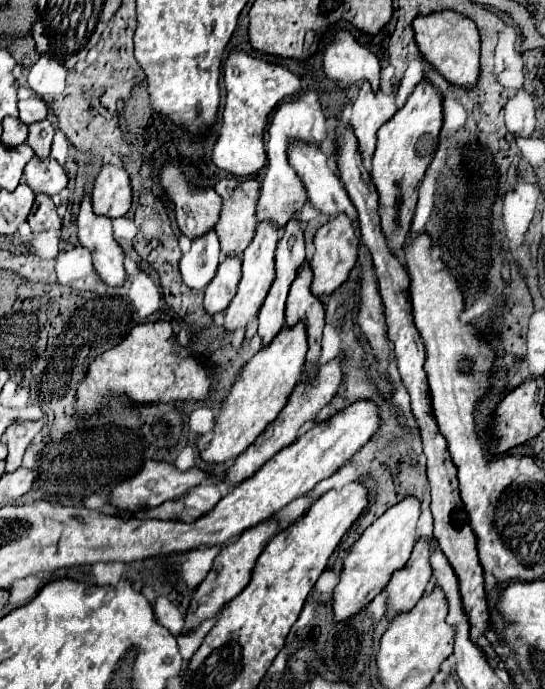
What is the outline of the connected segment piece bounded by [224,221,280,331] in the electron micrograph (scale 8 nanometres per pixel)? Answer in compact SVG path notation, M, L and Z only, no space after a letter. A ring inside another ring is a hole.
M272 221L258 223L254 239L246 247L246 251L242 253L242 279L240 279L236 297L232 299L232 303L226 309L226 317L224 317L226 329L234 331L240 327L246 327L250 323L250 319L260 311L260 307L268 295L268 289L274 281L274 251L276 251L278 239L280 239L278 225L272 225Z

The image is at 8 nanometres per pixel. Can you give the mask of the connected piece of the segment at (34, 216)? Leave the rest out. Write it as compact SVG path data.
M36 195L34 205L38 205L38 209L32 211L30 217L28 217L28 223L30 223L34 233L42 233L42 231L62 227L62 221L60 221L60 217L56 213L56 205L48 195Z

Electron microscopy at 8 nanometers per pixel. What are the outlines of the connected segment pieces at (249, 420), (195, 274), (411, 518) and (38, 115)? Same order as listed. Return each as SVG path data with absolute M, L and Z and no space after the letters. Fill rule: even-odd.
M302 323L294 327L284 327L270 345L264 345L242 369L238 381L232 385L228 397L224 399L222 411L216 417L216 425L212 433L206 433L198 439L198 451L208 463L222 463L232 457L238 457L248 445L256 441L256 437L272 423L278 413L286 407L290 393L296 383L302 379L306 365L308 337L306 327Z
M210 229L210 233L204 233L202 237L196 237L192 241L188 253L182 253L180 273L188 287L204 289L214 279L218 265L220 265L218 235L214 233L214 229Z
M408 495L400 503L392 505L384 515L380 515L364 533L362 537L352 545L344 569L342 579L334 589L334 619L344 621L352 615L356 615L362 607L366 607L384 587L386 581L390 581L392 573L406 565L410 559L410 553L416 543L416 525L420 517L420 499Z
M30 97L26 101L18 101L18 109L20 109L20 119L26 125L42 121L48 115L48 107L40 97Z

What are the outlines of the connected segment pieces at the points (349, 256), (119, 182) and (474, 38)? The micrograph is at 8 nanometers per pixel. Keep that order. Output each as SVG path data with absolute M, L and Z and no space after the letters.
M340 213L338 217L330 219L326 225L322 225L314 237L314 245L316 251L310 259L310 265L314 269L314 283L312 283L312 291L324 299L324 295L330 295L334 289L338 289L346 279L350 269L356 263L358 257L358 243L360 243L360 233L358 233L358 225L356 221L350 221L350 217L346 217L346 213Z
M104 163L92 191L92 207L98 215L122 217L132 205L132 185L124 167Z
M434 11L430 15L418 15L412 21L414 41L424 59L452 85L472 89L478 83L480 73L480 33L474 21L458 11Z

